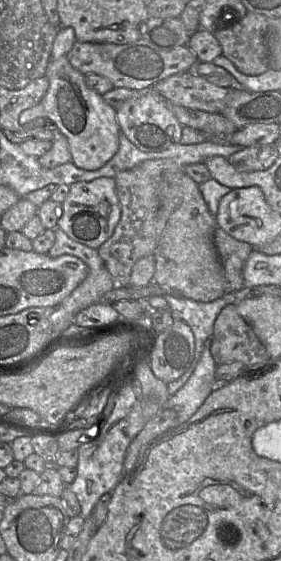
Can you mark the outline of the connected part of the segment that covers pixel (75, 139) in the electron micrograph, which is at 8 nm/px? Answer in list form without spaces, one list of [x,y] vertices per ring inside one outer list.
[[[66,55],[51,60],[45,76],[49,82],[46,94],[39,104],[20,114],[20,125],[26,126],[37,118],[49,119],[67,138],[72,162],[78,168],[89,171],[101,168],[115,155],[119,147],[120,128],[116,109],[86,84],[86,76],[70,64]]]

